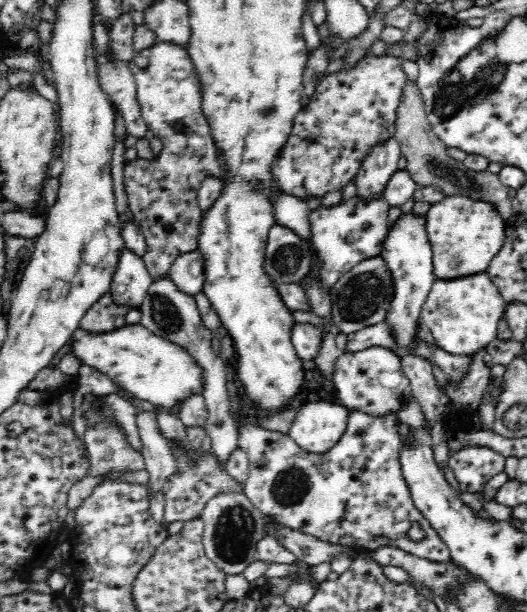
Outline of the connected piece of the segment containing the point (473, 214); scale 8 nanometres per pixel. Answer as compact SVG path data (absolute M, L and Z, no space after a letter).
M462 195L445 197L442 202L431 205L424 217L424 231L433 249L433 266L437 279L451 279L487 270L488 264L505 240L505 222L500 219L499 213L495 213L489 203L475 202Z

